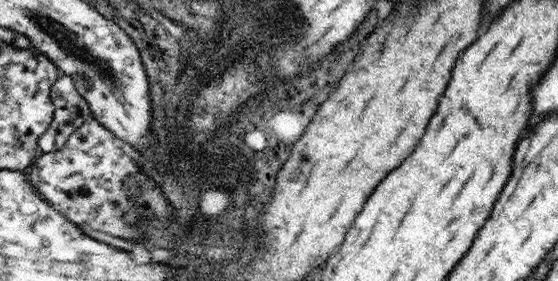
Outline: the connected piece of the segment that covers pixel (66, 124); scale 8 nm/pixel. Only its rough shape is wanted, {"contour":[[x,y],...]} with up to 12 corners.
{"contour":[[73,79],[51,88],[55,112],[38,142],[39,153],[63,147],[91,116]]}

